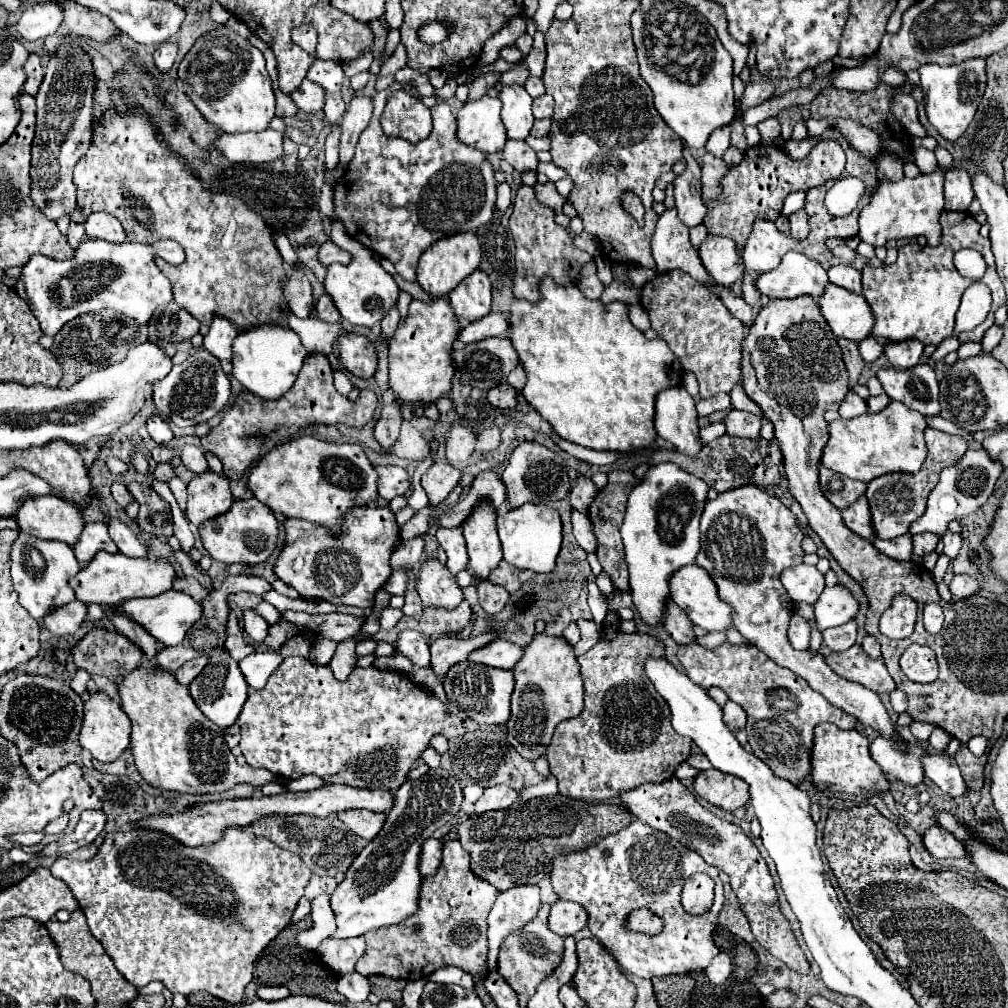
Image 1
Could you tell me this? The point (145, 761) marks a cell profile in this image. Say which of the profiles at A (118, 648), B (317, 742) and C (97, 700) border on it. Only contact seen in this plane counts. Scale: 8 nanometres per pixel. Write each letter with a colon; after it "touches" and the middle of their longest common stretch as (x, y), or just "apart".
A: touches (134, 669)
B: touches (265, 769)
C: touches (130, 724)

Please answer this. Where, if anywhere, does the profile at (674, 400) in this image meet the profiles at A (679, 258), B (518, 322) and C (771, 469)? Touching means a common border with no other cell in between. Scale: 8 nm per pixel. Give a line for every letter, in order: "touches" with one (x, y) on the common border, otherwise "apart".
A: apart
B: touches (654, 410)
C: touches (686, 453)

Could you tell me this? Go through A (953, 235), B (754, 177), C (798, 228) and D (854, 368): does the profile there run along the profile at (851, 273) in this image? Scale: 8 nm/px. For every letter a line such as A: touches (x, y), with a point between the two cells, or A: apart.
A: touches (860, 283)
B: apart
C: apart
D: apart

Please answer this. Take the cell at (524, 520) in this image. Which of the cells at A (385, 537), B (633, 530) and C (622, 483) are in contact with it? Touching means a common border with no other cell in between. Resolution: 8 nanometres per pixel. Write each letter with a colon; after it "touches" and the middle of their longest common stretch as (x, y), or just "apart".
A: apart
B: apart
C: apart

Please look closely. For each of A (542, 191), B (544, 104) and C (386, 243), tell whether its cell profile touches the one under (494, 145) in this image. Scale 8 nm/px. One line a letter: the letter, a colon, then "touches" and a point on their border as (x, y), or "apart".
A: apart
B: apart
C: touches (463, 141)

